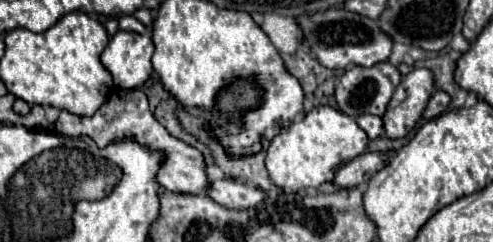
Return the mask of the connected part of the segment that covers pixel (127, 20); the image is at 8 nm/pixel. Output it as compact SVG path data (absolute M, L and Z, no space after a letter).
M121 16L119 18L119 28L125 30L125 32L137 32L137 34L145 34L145 36L149 34L149 30L133 16Z

